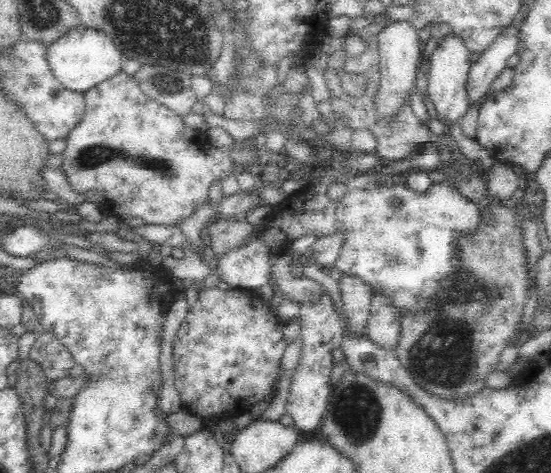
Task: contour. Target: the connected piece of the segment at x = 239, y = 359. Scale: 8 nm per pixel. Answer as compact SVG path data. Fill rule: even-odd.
M203 288L193 294L189 310L175 334L173 342L174 386L176 386L176 390L178 390L178 394L182 400L182 409L193 415L198 415L202 420L216 417L229 417L232 419L249 412L254 404L264 400L275 391L275 386L278 382L276 379L279 377L280 360L288 343L284 340L285 338L282 333L283 323L280 322L277 315L270 310L266 303L259 293L244 288Z

